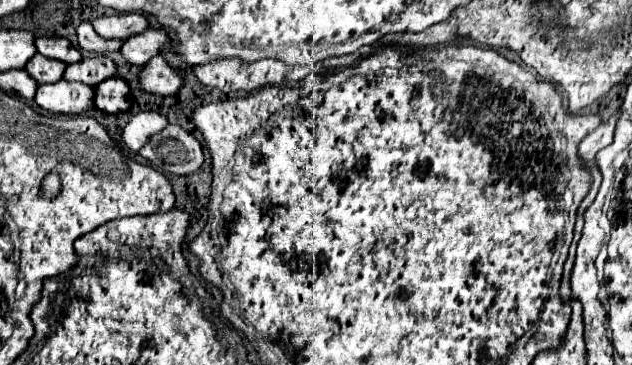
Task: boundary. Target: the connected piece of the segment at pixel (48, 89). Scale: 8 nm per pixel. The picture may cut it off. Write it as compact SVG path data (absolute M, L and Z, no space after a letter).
M63 79L51 85L37 85L35 103L49 113L77 115L93 107L93 87Z

